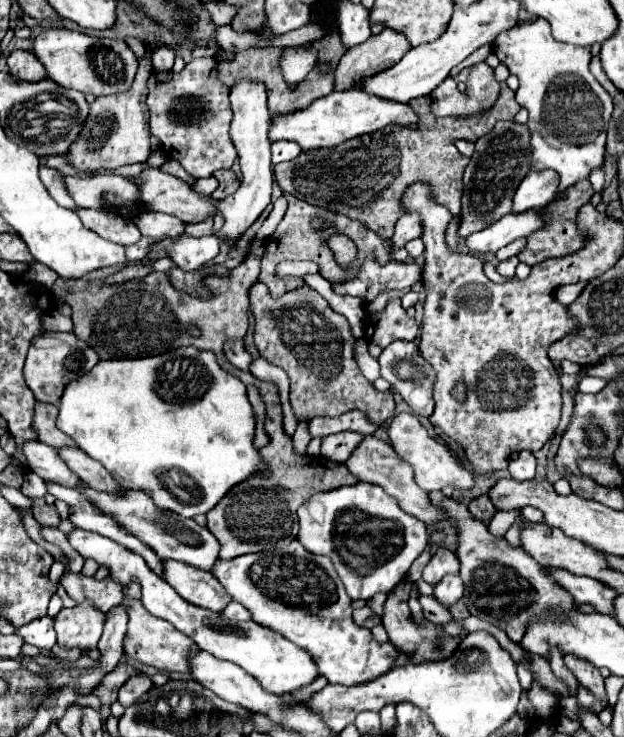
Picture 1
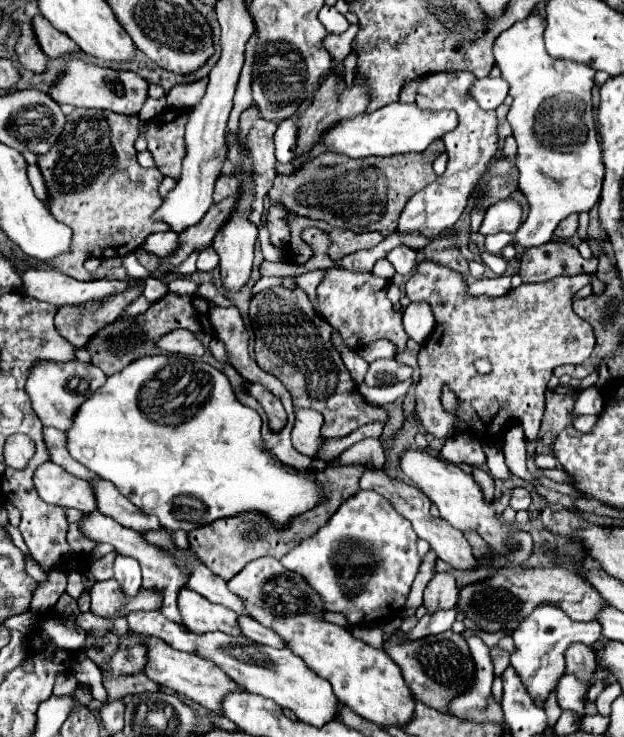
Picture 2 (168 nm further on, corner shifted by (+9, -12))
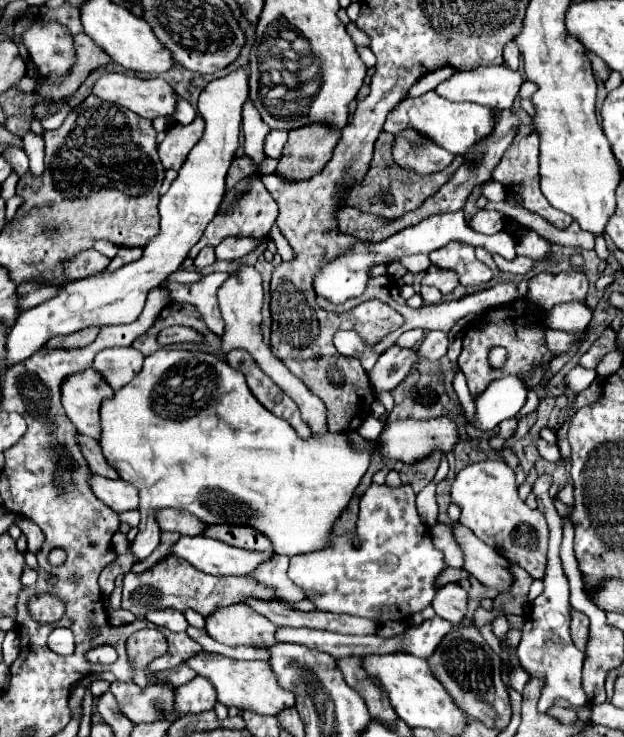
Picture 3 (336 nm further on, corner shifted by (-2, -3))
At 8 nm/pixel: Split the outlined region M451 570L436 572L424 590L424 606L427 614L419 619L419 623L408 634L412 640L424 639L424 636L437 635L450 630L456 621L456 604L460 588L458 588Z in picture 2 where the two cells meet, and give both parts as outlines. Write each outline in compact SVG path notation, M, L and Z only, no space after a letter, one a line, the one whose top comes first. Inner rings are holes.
M451 570L436 572L424 590L424 606L427 612L437 609L455 608L458 603L460 588L458 588Z
M456 608L437 609L435 612L427 612L419 619L419 623L408 634L412 640L424 639L424 636L437 635L450 630L456 621L458 611Z

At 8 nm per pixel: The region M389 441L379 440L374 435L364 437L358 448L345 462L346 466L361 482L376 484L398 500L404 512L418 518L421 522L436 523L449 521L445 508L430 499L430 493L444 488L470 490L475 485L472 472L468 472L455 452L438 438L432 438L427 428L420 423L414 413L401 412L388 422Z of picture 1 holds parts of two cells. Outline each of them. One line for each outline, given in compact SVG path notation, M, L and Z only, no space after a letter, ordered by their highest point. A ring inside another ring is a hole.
M401 412L399 415L393 416L388 422L389 443L394 447L394 451L398 456L402 457L406 463L410 464L413 469L415 482L419 488L423 488L426 492L440 492L444 488L452 488L452 490L470 490L475 485L475 479L472 472L468 472L462 464L455 452L449 448L444 442L438 438L432 438L428 434L427 428L420 423L417 415L414 413Z
M374 435L364 437L345 464L357 480L382 487L385 492L398 500L400 508L404 512L418 518L421 522L429 524L450 520L445 508L437 506L433 499L430 499L430 493L419 488L410 464L398 456L389 441L379 440Z

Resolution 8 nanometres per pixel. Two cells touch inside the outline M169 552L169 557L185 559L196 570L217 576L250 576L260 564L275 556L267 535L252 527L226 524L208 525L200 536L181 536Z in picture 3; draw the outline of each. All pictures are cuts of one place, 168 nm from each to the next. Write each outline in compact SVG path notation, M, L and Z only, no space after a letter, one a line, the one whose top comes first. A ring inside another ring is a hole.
M208 525L203 534L234 547L240 547L240 549L248 549L249 551L273 550L272 542L269 542L267 535L262 535L256 529L248 526Z
M181 536L180 539L172 545L169 551L169 557L182 558L185 562L191 563L196 570L209 575L217 576L250 576L260 564L267 563L269 559L275 556L275 551L249 551L248 549L240 549L212 539L208 536Z

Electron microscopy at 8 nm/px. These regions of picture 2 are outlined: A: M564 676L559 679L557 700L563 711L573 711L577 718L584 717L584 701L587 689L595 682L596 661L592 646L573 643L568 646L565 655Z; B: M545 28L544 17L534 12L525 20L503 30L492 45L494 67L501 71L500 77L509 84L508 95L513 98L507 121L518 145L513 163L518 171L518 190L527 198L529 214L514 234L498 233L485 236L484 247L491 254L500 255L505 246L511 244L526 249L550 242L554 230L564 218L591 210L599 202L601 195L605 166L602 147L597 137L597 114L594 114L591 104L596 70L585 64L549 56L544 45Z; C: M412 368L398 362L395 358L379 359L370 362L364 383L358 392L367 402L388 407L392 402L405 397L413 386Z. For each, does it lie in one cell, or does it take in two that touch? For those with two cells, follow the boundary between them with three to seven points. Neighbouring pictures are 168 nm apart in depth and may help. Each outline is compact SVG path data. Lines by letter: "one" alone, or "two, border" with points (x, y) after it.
A: two, border (564, 675), (573, 675), (590, 684)
B: one
C: two, border (410, 378), (385, 386), (371, 386), (364, 383)

